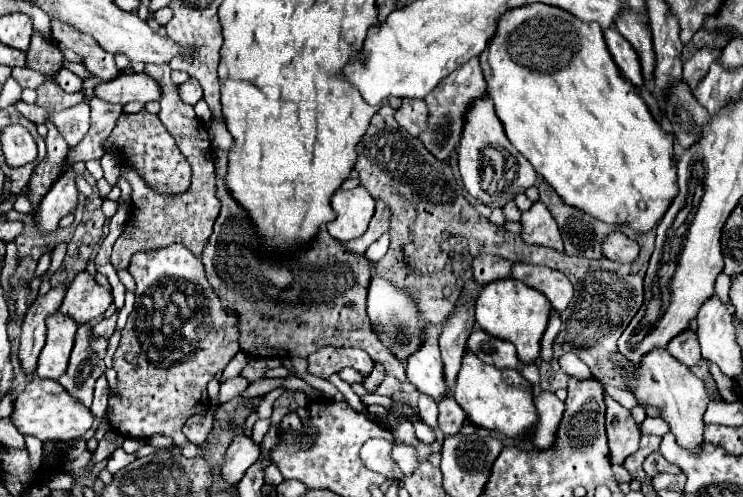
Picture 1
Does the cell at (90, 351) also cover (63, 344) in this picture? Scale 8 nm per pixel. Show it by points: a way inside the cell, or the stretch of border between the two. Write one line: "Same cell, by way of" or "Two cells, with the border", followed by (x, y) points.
Two cells, with the border (56, 380), (62, 377), (68, 368), (69, 358), (73, 351), (79, 325)

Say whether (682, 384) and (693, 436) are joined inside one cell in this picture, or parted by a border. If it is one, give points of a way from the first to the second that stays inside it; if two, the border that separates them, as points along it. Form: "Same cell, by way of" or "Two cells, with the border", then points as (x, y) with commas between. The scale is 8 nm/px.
Same cell, by way of (683, 410)

